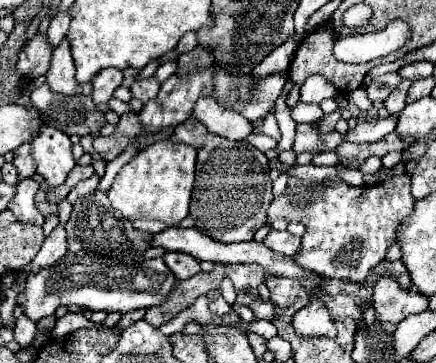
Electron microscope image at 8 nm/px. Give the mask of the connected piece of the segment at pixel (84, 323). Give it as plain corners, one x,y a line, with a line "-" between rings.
68,312
65,316
57,319
51,335
53,338
62,338
71,332
81,328
95,328
95,324
87,321
80,312

